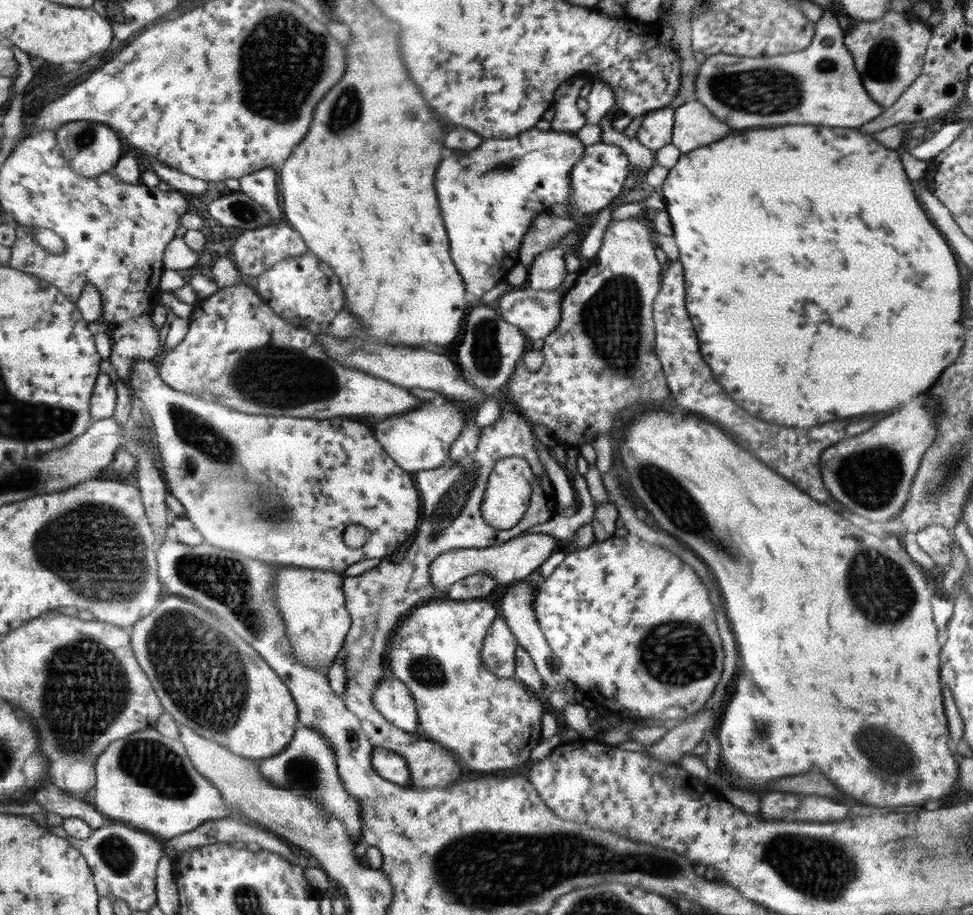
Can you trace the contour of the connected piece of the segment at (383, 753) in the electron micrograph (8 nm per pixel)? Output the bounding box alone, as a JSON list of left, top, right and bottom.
[371,747,411,786]

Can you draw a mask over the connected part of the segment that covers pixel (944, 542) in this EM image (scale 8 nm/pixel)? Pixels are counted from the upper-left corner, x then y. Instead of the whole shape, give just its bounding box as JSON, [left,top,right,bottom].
[915,524,954,565]

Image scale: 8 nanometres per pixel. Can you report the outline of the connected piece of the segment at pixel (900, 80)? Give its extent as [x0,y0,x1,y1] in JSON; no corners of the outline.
[844,12,931,109]

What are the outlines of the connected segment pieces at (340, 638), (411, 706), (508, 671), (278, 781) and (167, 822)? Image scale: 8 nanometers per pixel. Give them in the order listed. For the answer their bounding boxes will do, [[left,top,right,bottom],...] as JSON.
[[276,568,350,672],[371,675,422,736],[481,617,517,678],[256,726,362,842],[94,728,233,841]]

